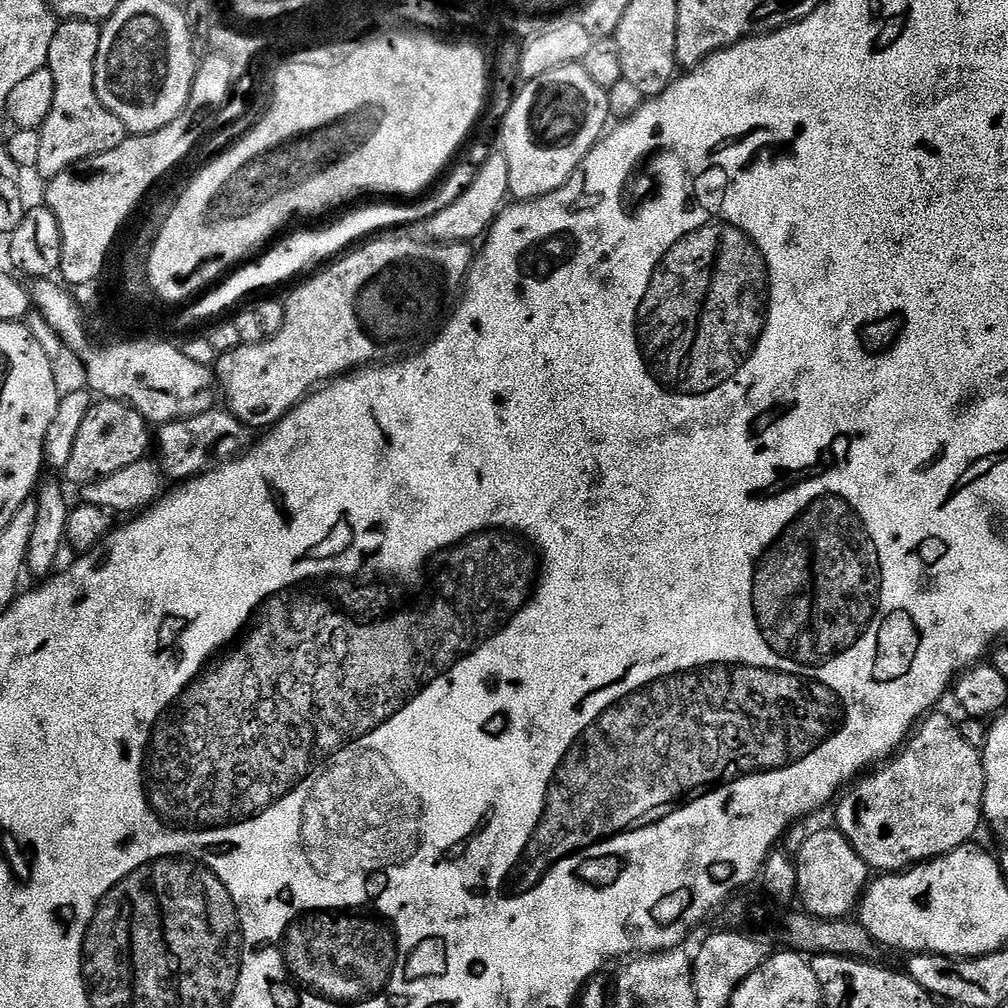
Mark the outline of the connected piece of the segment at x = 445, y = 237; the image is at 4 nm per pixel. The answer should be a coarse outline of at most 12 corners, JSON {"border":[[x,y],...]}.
{"border":[[492,154],[459,198],[426,220],[442,244],[479,241],[509,199],[510,166]]}

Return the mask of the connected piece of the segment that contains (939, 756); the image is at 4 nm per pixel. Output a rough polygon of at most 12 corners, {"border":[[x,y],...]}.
{"border":[[929,715],[835,805],[877,873],[965,847],[981,749]]}

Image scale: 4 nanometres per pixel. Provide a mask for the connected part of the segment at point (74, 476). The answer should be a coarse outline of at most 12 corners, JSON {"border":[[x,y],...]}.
{"border":[[101,399],[82,421],[66,475],[77,486],[149,455],[150,425]]}

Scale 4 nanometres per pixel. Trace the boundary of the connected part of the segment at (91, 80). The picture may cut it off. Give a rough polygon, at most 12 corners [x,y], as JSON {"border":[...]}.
{"border":[[57,23],[45,181],[114,150],[124,124],[96,93],[101,25]]}

